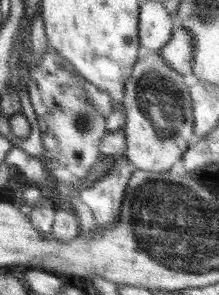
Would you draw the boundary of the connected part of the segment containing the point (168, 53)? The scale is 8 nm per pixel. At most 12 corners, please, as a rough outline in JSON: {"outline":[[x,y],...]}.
{"outline":[[182,26],[158,52],[180,77],[191,77],[194,38]]}

